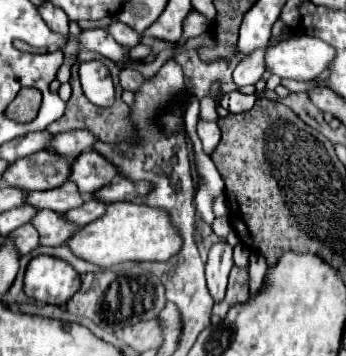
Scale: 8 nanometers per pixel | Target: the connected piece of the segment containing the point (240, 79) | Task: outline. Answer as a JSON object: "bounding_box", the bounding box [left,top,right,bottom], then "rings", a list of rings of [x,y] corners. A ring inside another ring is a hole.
{"bounding_box":[233,50,265,88],"rings":[[[257,50],[257,52],[245,56],[237,64],[237,68],[233,72],[233,82],[235,82],[237,88],[249,86],[249,84],[257,84],[261,80],[261,76],[265,72],[265,64],[263,64],[265,60],[263,60],[263,56],[265,56],[265,50]]]}

